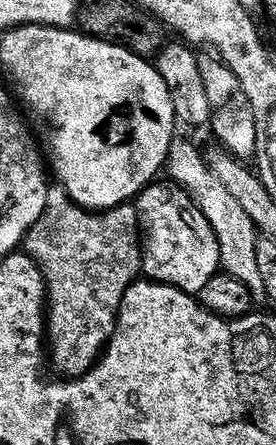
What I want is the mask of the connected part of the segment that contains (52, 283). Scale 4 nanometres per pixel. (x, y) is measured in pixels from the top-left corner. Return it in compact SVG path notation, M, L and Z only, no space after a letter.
M50 186L43 217L29 230L23 245L44 273L48 299L47 351L52 366L54 363L62 376L86 375L104 355L109 337L117 328L123 297L142 274L142 235L137 209L132 202L107 211L91 212L74 201L64 187Z

